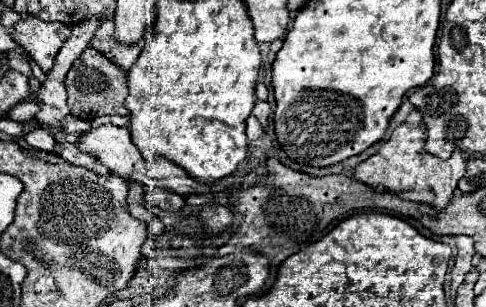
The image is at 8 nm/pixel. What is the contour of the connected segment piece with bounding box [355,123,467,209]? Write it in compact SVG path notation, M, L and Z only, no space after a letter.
M401 123L389 141L381 145L381 149L369 159L361 161L355 167L355 179L369 187L383 187L405 201L427 203L435 209L443 209L447 201L453 197L459 179L467 169L467 159L463 151L455 149L449 159L439 159L425 151L425 131L419 125Z

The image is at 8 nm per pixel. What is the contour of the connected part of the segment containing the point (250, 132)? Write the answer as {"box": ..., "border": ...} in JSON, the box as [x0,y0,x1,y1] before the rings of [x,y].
{"box":[247,115,263,141],"border":[[[251,115],[251,117],[247,119],[247,137],[249,137],[249,141],[253,141],[253,139],[259,139],[261,135],[263,135],[263,129],[261,129],[257,117]]]}

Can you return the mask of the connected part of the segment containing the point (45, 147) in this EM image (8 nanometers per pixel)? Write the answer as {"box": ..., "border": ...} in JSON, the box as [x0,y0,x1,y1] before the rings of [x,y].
{"box":[25,127,55,151],"border":[[[37,127],[37,129],[33,129],[31,133],[27,133],[27,135],[25,135],[25,141],[27,141],[31,147],[41,149],[41,151],[53,151],[53,149],[55,149],[55,139],[53,139],[53,135],[51,135],[47,129],[43,129],[43,127]]]}

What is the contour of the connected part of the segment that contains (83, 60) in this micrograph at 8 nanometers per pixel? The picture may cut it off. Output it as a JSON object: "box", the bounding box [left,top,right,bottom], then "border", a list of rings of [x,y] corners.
{"box":[65,47,129,119],"border":[[[87,47],[83,55],[73,63],[71,71],[67,73],[65,87],[69,95],[69,109],[75,117],[81,119],[93,119],[101,115],[129,115],[129,109],[125,107],[125,97],[127,97],[127,83],[125,83],[127,73],[107,59],[103,53],[95,51],[93,47]]]}

